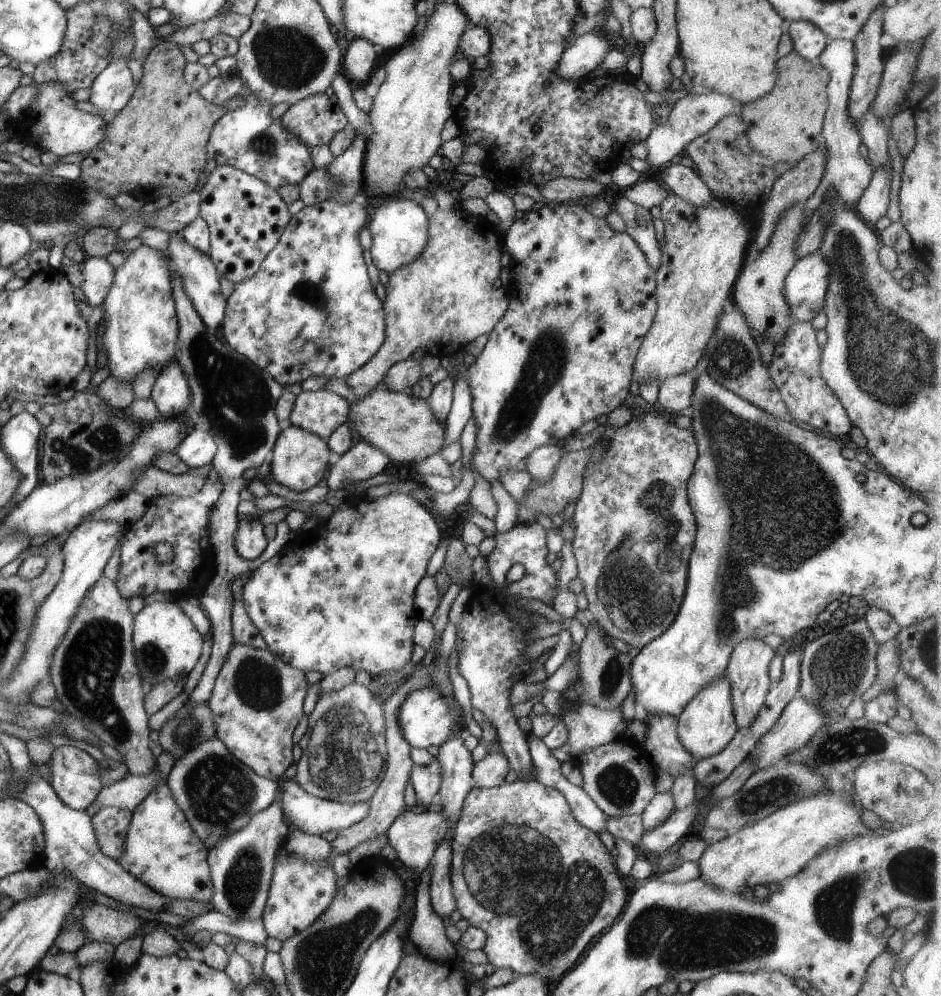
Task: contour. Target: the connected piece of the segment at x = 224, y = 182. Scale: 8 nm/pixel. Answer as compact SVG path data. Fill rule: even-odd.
M216 165L198 192L198 217L207 224L208 258L218 276L231 285L251 278L289 221L287 204L279 198L277 189L229 165Z

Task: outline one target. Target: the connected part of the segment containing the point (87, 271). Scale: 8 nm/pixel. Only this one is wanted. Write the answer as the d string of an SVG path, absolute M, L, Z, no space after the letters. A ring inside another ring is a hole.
M89 257L83 261L81 283L77 289L78 298L86 305L95 307L107 296L113 282L114 269L103 257Z

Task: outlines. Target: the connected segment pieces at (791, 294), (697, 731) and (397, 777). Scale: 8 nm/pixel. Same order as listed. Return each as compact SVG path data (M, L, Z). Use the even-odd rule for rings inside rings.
M811 252L799 258L783 278L783 300L791 322L810 322L822 309L829 266L823 256Z
M725 676L707 682L676 717L677 736L688 754L693 754L696 761L708 758L720 752L731 741L737 728L733 706L731 705L731 686Z
M417 666L403 682L399 682L397 684L397 688L385 698L383 704L383 717L385 718L385 743L386 743L386 770L383 774L383 779L379 784L379 787L373 790L374 794L371 796L369 800L369 810L366 816L356 824L345 828L338 832L337 836L335 836L335 840L331 840L331 854L327 856L327 862L331 863L333 858L339 856L339 854L346 854L349 851L357 846L363 840L371 840L371 838L375 838L377 834L386 833L387 828L393 824L393 820L397 818L398 814L401 814L403 810L406 809L406 806L403 802L403 792L405 790L405 786L409 781L409 774L411 768L413 768L413 764L411 762L411 758L409 758L410 751L412 748L407 746L407 742L403 742L403 736L399 734L399 726L397 726L397 712L399 712L399 704L401 700L411 690L415 690L415 688L420 687L430 687L431 680L429 680L429 668L427 666Z

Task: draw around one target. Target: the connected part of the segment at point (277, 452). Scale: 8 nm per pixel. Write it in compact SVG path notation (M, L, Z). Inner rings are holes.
M287 426L277 434L271 450L271 478L279 484L294 492L304 492L309 488L321 484L325 467L328 465L329 450L326 442L319 436L309 434L301 428Z

